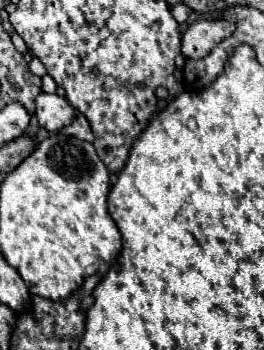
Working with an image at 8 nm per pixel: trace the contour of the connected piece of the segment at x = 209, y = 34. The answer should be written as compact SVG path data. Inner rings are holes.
M211 18L193 22L183 34L181 52L187 58L203 58L211 52L215 44L225 40L235 32L235 22L231 18Z

